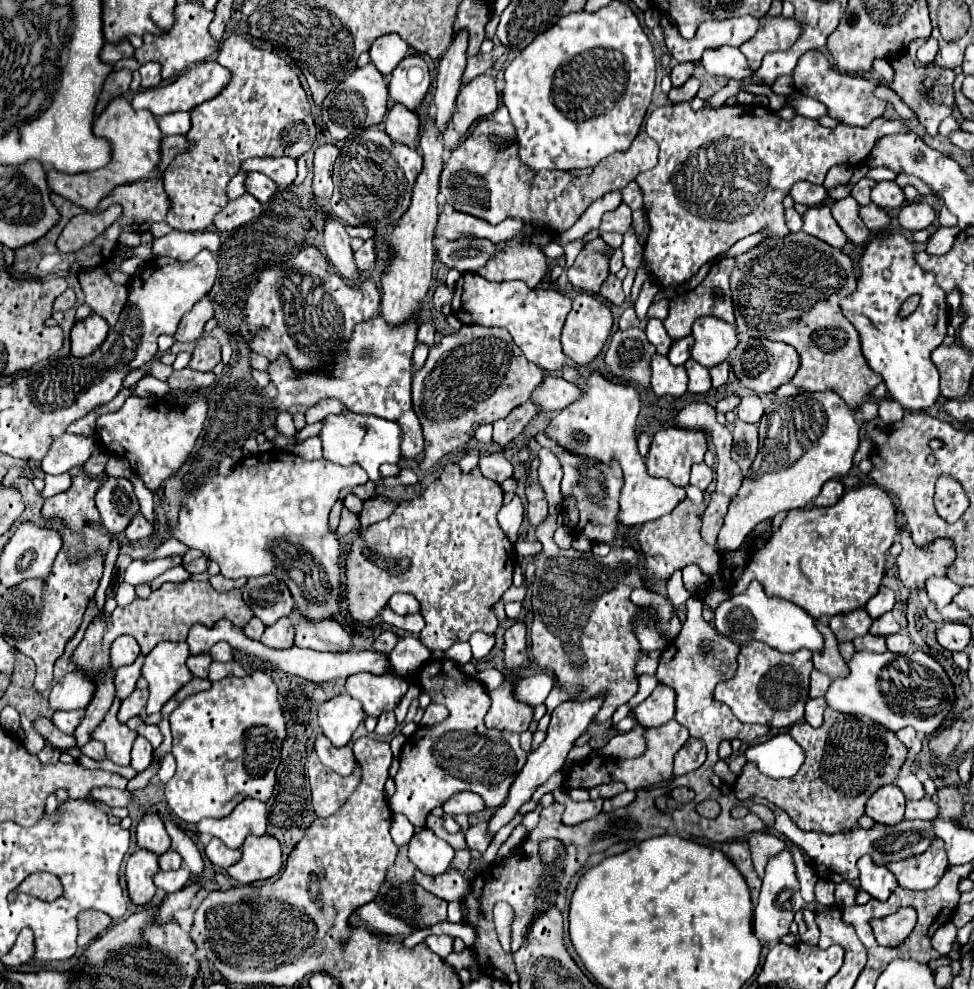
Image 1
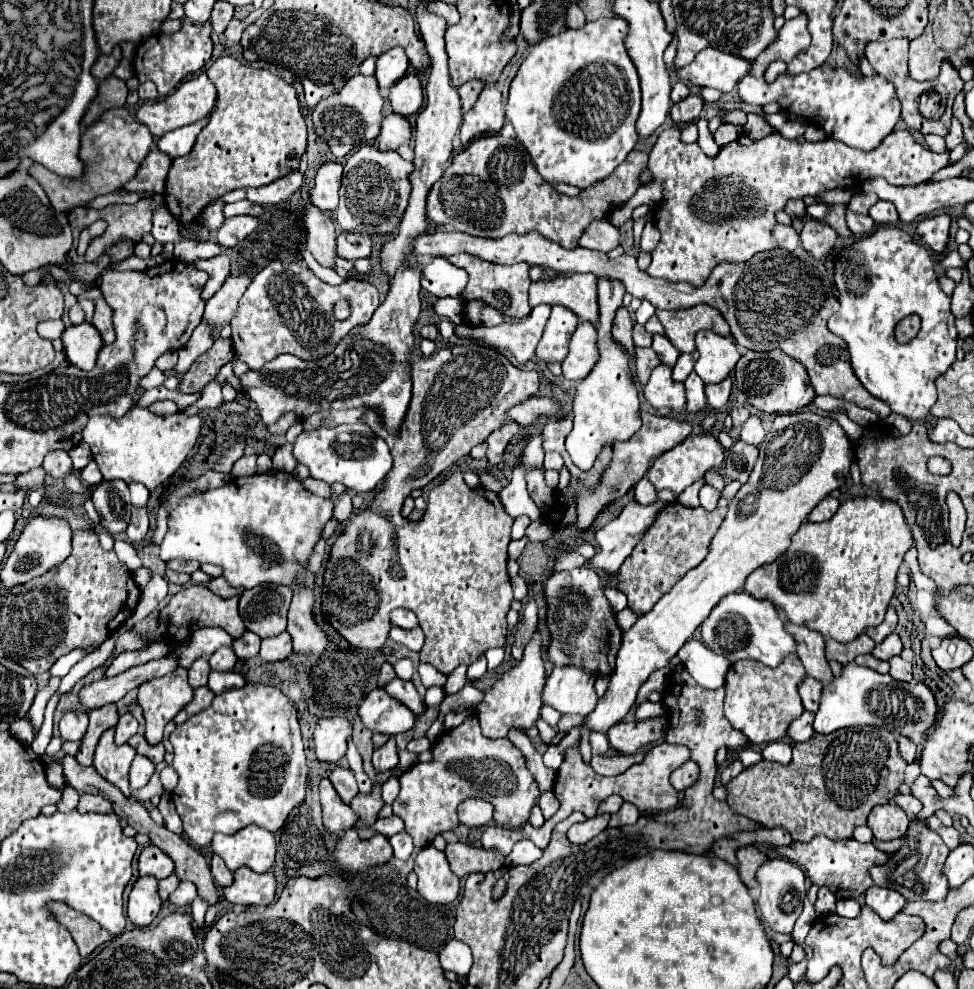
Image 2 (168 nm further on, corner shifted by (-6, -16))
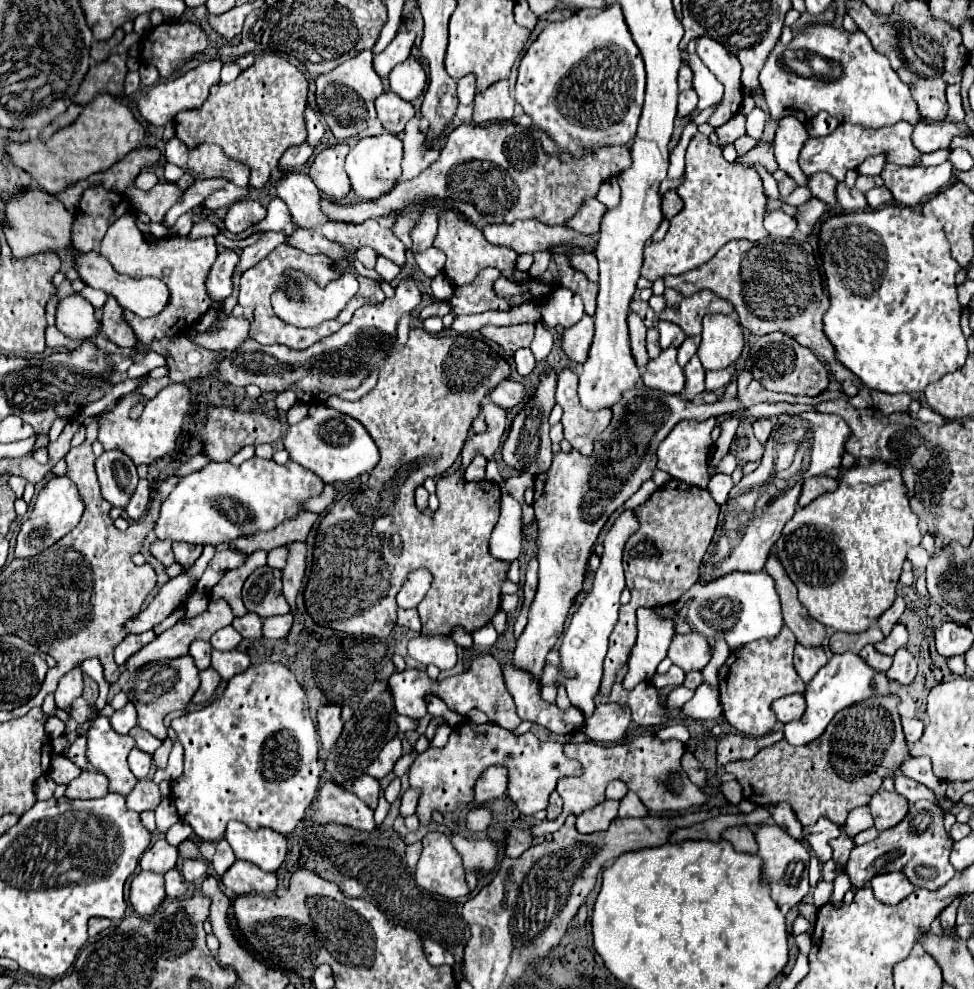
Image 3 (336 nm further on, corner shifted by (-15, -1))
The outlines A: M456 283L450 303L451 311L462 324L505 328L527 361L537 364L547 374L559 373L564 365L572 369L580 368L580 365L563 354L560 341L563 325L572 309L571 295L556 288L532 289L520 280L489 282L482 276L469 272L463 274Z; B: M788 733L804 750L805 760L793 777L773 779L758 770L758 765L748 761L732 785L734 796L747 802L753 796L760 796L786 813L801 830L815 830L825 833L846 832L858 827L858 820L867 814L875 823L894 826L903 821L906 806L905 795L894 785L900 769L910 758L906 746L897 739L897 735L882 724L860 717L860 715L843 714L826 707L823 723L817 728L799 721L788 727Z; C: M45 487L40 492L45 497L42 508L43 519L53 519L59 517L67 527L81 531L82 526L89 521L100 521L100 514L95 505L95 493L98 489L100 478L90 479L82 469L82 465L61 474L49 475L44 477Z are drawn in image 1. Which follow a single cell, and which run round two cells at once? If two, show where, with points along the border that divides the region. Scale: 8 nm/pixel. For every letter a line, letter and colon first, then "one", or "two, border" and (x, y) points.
A: one
B: two, border (893, 784), (881, 785), (866, 800), (864, 806), (865, 813)
C: two, border (70, 471), (70, 486), (66, 490), (56, 493), (45, 500)

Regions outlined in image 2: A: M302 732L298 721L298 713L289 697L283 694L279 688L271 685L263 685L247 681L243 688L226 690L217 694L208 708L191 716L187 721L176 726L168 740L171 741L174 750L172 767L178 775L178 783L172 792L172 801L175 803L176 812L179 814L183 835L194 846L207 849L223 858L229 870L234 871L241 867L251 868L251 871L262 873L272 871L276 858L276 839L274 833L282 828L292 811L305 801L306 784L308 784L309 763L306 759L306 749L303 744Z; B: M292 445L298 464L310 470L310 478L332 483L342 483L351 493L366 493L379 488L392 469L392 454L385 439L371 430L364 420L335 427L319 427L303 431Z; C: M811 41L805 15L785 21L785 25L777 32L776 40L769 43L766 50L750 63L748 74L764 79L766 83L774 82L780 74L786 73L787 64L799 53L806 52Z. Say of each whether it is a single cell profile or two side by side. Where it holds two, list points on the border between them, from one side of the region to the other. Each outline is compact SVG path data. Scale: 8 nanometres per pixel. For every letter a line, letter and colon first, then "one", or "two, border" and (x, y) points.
A: two, border (273, 833), (265, 827), (251, 823), (230, 834), (217, 831), (212, 836), (208, 848)
B: one
C: two, border (786, 64), (780, 59), (773, 61), (766, 68), (763, 74), (764, 78)

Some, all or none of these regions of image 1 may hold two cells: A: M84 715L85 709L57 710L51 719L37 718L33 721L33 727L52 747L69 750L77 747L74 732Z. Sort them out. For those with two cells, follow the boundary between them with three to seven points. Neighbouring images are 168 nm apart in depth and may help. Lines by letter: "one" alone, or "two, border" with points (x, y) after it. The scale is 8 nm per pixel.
A: two, border (49, 719), (62, 731), (73, 735)

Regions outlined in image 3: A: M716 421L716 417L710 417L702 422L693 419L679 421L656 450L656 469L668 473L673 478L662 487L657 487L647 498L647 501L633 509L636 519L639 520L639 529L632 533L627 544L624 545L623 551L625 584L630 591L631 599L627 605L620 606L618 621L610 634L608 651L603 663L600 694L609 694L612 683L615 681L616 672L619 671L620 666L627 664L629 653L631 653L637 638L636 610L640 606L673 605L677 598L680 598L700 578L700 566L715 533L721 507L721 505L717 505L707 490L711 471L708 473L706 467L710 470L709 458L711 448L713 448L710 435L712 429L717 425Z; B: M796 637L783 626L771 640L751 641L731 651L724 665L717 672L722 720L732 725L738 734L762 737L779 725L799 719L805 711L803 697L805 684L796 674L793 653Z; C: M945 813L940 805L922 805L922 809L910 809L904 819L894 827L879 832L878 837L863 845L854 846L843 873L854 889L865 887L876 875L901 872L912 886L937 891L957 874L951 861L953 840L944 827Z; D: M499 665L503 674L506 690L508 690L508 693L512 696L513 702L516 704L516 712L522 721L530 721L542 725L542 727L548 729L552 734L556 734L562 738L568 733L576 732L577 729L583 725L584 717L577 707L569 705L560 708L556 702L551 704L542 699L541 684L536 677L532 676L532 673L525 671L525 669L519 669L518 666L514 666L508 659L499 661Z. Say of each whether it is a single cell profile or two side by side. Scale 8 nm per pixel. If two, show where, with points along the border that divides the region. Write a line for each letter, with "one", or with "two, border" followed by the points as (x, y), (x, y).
A: two, border (673, 478), (690, 484), (706, 488)
B: two, border (802, 694), (786, 694), (776, 698), (770, 704), (770, 708), (779, 724)
C: one
D: one

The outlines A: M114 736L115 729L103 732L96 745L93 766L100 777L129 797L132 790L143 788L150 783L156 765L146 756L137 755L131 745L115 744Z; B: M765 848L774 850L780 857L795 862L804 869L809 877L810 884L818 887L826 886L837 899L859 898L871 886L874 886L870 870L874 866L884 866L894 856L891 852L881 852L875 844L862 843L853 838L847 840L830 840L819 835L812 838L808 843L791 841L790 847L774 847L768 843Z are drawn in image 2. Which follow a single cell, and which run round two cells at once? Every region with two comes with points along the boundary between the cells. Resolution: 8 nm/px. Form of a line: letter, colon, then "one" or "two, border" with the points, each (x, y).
A: two, border (136, 754), (127, 772), (127, 782), (132, 789)
B: one

